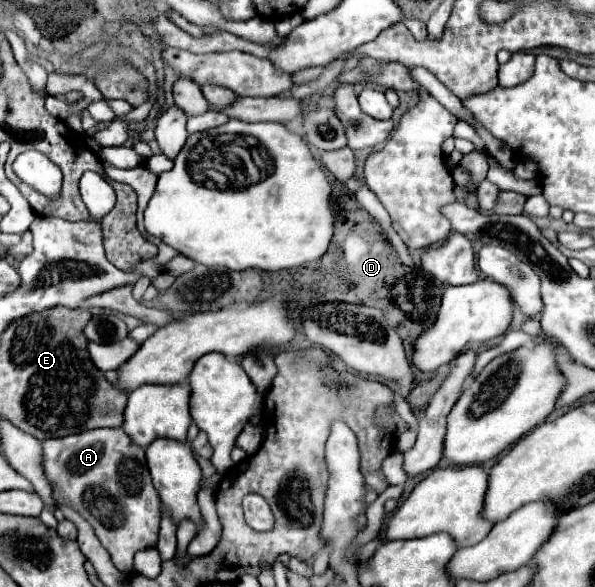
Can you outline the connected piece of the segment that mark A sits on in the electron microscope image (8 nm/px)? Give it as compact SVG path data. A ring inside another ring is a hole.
M93 429L75 435L67 435L61 439L43 441L43 471L53 489L53 499L57 505L71 507L77 511L95 531L101 545L109 551L113 565L123 571L133 571L133 555L141 549L153 547L159 535L161 521L161 499L155 487L151 485L151 475L145 461L145 451L131 441L131 437L123 429Z

